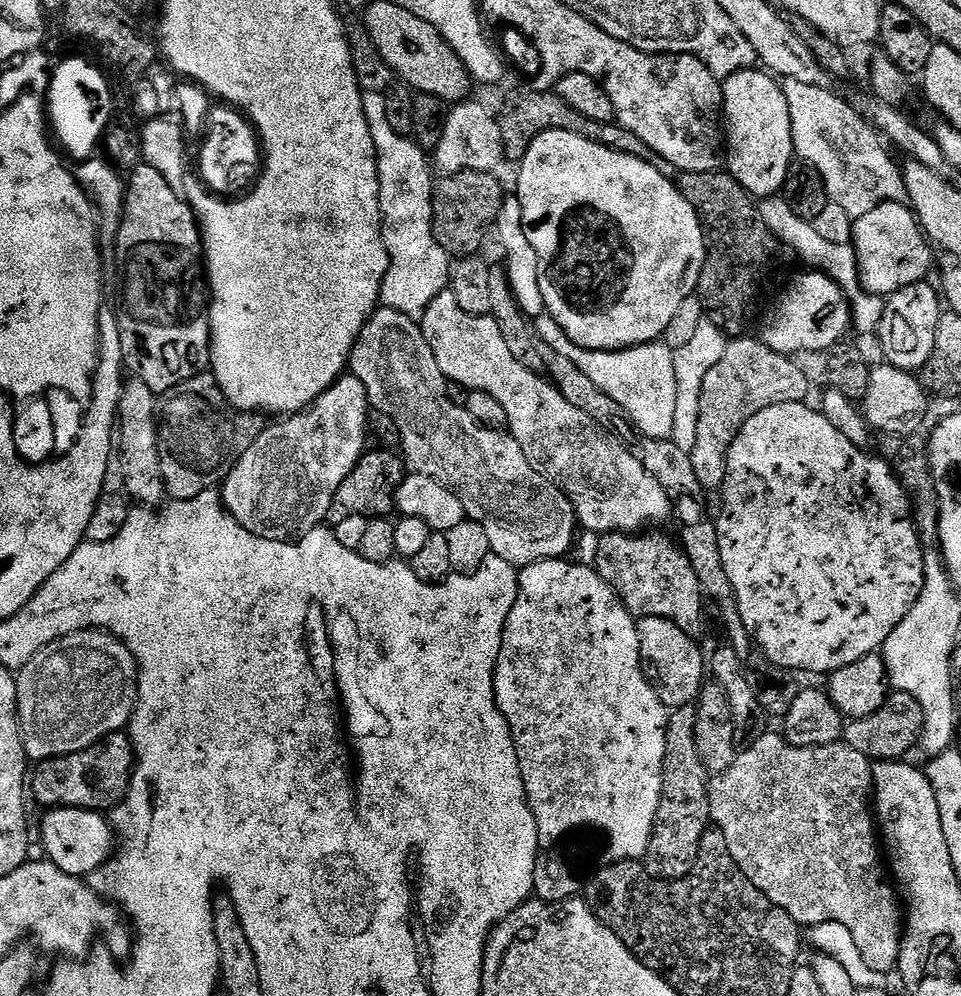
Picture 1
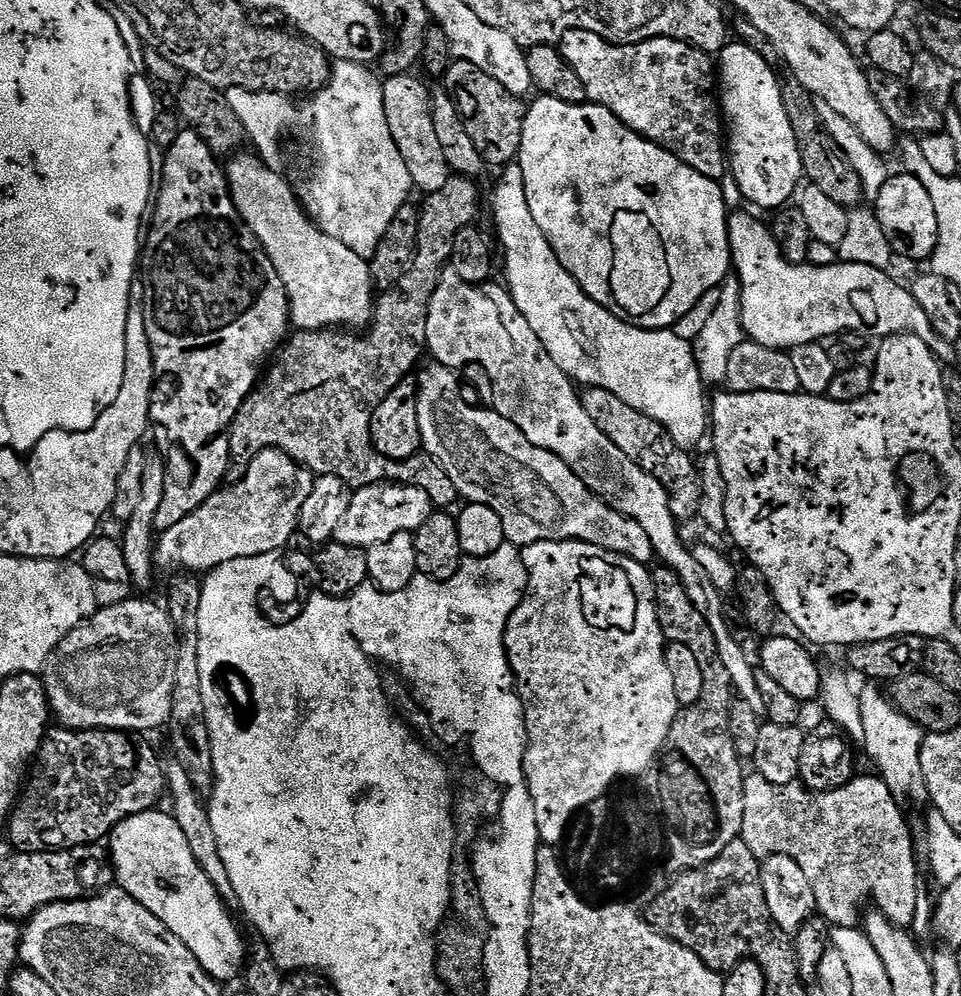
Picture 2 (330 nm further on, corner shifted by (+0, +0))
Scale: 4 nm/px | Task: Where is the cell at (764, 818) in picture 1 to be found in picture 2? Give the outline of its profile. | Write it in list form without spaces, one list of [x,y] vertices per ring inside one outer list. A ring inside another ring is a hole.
[[[755,774],[744,778],[744,813],[740,839],[761,858],[785,856],[794,858],[802,866],[802,874],[814,890],[816,912],[837,928],[854,928],[861,923],[864,903],[871,898],[875,907],[891,924],[907,929],[916,920],[920,908],[920,868],[916,865],[916,844],[912,841],[912,828],[900,809],[901,801],[886,786],[879,775],[857,775],[846,786],[834,790],[813,792],[797,782],[774,786],[766,778]]]

